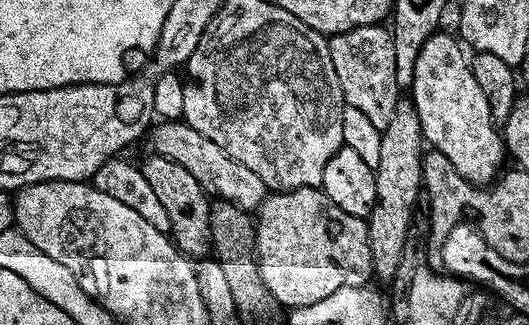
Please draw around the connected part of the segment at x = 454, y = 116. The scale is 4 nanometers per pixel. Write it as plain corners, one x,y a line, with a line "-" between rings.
444,33
431,34
426,44
422,44
412,69
410,101
418,112
425,143
442,152
442,156
446,156
446,160
450,160
457,172
473,186
487,187
501,173
504,158
506,162
504,140
494,125
482,88
478,88
478,80
474,80
466,54
464,58
465,47
455,37
452,39

